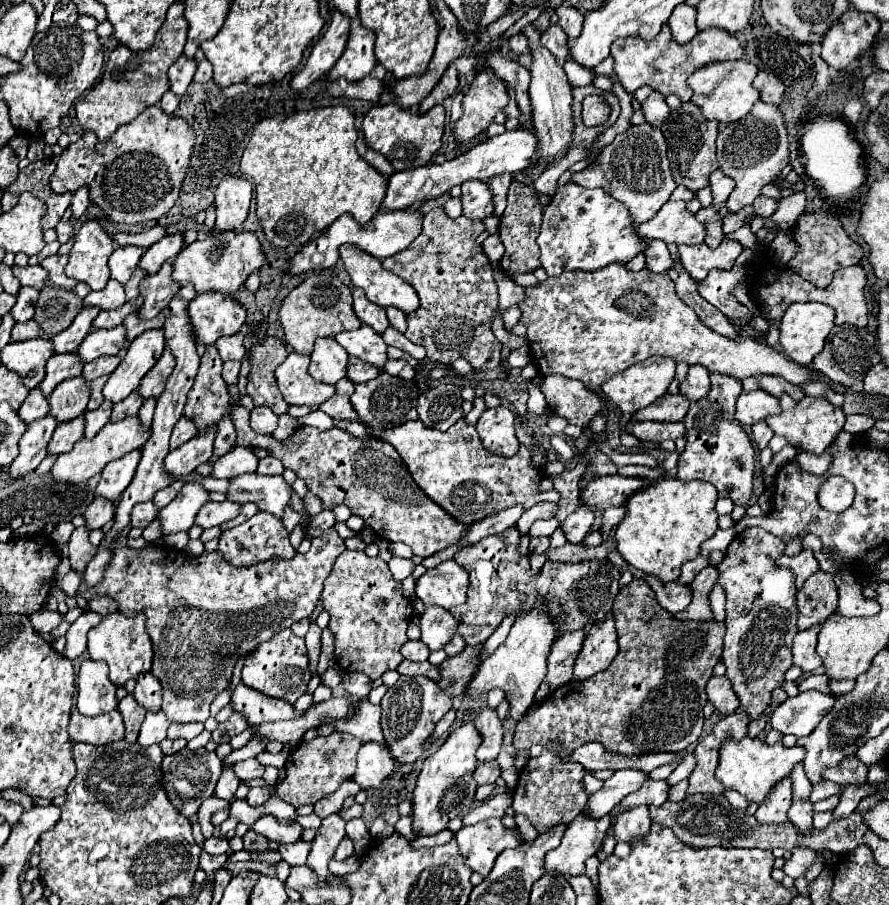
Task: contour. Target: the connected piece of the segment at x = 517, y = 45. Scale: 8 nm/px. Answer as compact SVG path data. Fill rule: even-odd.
M522 32L514 34L514 36L508 40L508 46L510 46L510 52L512 52L514 58L518 58L518 56L522 56L522 54L530 54L530 56L532 56L532 50L528 48L528 38L526 38Z

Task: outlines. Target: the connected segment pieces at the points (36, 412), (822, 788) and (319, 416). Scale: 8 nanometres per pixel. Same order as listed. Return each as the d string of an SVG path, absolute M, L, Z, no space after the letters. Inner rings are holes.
M38 388L30 390L28 398L22 402L22 406L20 406L20 410L18 410L18 416L20 416L20 420L24 420L26 424L48 416L48 400L42 396L42 392L40 392Z
M825 780L824 782L816 784L812 787L810 800L812 803L816 803L832 795L837 795L840 792L841 788L838 786L838 784L829 780Z
M314 410L314 412L306 414L306 416L300 418L298 422L300 422L300 424L314 426L314 428L318 428L318 430L330 430L330 428L334 428L334 420L332 420L328 414L320 412L320 410Z

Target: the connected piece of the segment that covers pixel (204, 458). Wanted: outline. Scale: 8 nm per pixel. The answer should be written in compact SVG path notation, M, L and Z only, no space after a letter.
M212 428L208 436L194 436L180 448L172 450L164 458L164 470L172 478L178 478L178 476L182 478L190 474L194 468L198 468L200 464L208 462L212 456L212 448L214 448L214 436L216 436L216 428Z

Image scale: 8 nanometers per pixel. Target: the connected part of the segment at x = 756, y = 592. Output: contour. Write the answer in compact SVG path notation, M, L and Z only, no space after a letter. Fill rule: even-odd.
M748 528L732 540L728 546L726 558L718 564L720 578L718 584L726 588L726 636L724 636L724 654L722 662L726 664L726 676L732 682L732 690L740 700L740 708L750 716L750 722L756 722L766 706L770 704L770 694L776 686L784 682L784 672L792 666L792 640L798 632L796 626L796 584L792 572L776 568L776 558L784 552L786 542L776 538L762 528Z

